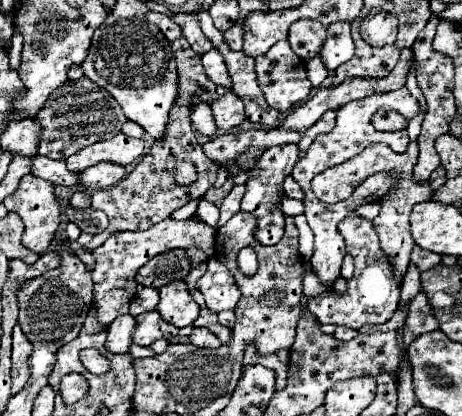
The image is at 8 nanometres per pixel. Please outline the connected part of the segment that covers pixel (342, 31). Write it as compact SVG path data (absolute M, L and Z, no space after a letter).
M337 21L327 27L327 41L321 49L321 55L331 73L353 57L353 39L347 21Z

